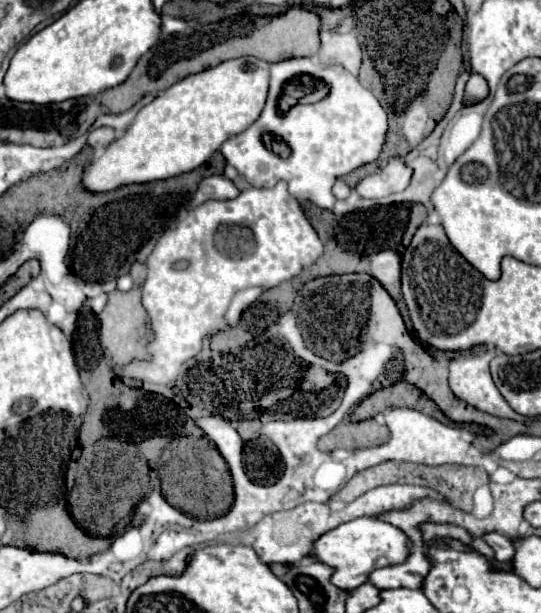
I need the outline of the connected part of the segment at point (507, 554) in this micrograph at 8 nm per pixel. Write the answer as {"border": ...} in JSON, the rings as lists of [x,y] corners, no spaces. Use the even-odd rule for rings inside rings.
{"border":[[[496,531],[484,533],[482,537],[484,537],[484,541],[494,549],[496,561],[500,561],[500,563],[510,563],[510,561],[512,561],[512,557],[514,557],[514,547],[512,547],[512,543],[510,543],[508,537],[504,537],[502,533],[496,533]]]}

